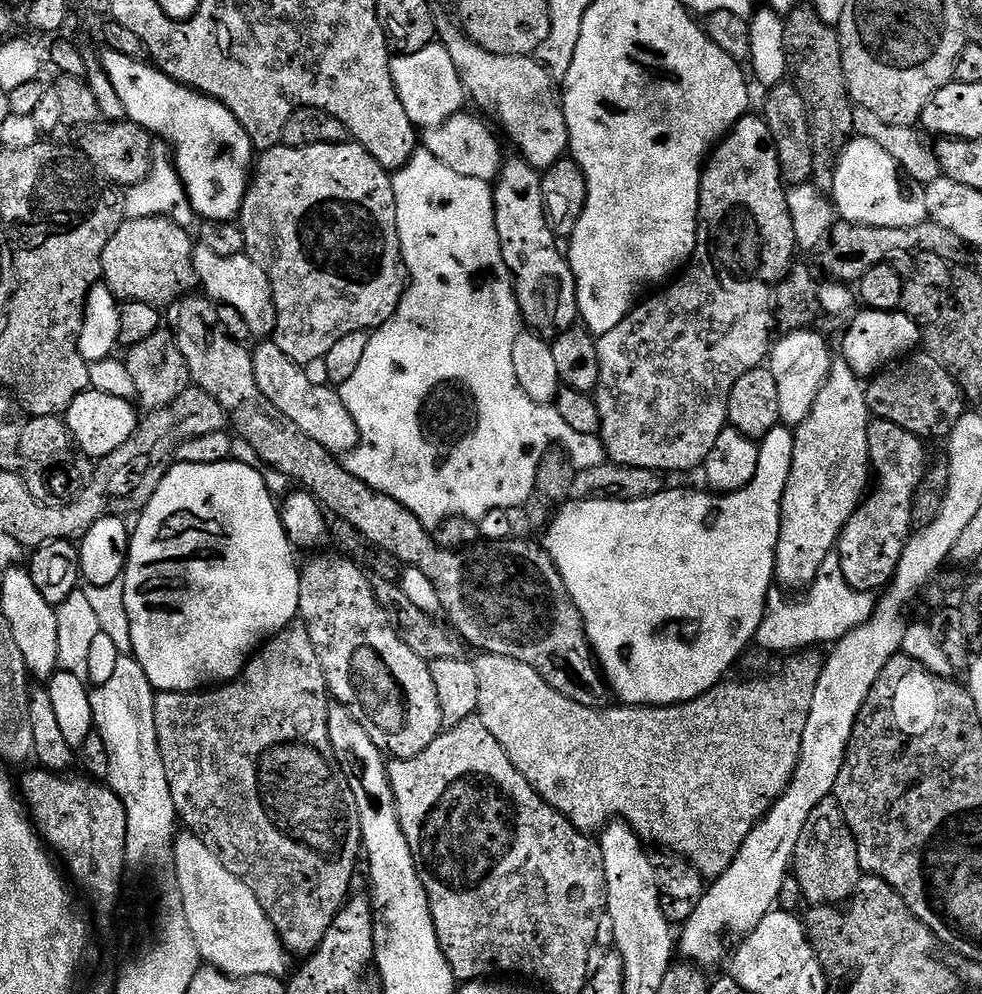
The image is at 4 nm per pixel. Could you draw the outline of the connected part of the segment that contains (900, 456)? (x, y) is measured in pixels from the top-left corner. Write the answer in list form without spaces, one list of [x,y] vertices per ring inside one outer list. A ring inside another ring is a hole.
[[[873,419],[868,426],[868,463],[874,473],[874,487],[867,493],[866,499],[853,514],[839,534],[838,555],[842,574],[846,582],[859,592],[879,593],[887,589],[892,582],[902,552],[908,544],[908,537],[914,531],[912,507],[916,491],[924,480],[924,475],[930,467],[928,452],[924,449],[925,441],[915,436],[910,430],[902,430],[902,426],[894,426],[894,422]]]

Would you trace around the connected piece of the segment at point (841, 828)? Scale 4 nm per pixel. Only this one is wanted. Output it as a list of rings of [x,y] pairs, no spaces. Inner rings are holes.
[[[835,795],[822,798],[822,802],[818,802],[818,806],[810,810],[810,818],[806,818],[802,826],[802,834],[798,838],[790,868],[794,876],[796,872],[795,887],[800,889],[800,895],[805,901],[809,900],[809,905],[839,906],[854,894],[862,875],[858,862],[858,846]]]

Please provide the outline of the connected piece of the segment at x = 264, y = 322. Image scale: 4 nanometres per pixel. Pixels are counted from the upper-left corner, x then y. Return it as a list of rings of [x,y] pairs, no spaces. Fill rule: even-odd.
[[[199,245],[193,251],[197,279],[205,295],[215,303],[228,305],[244,318],[258,338],[271,337],[276,330],[276,306],[273,302],[272,283],[263,265],[248,255],[222,256],[208,247]]]

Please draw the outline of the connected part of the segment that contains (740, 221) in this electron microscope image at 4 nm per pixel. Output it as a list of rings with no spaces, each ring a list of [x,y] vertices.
[[[745,114],[728,135],[716,145],[710,159],[700,174],[700,209],[696,215],[696,248],[692,251],[690,263],[683,269],[684,277],[677,284],[669,283],[665,292],[652,296],[648,301],[637,303],[628,317],[610,334],[599,337],[595,341],[598,370],[594,399],[600,415],[600,441],[604,444],[604,455],[613,464],[645,468],[651,472],[667,474],[667,472],[688,472],[691,468],[699,469],[704,459],[714,450],[714,442],[718,442],[718,434],[722,434],[728,424],[728,399],[730,390],[734,390],[734,382],[742,378],[750,370],[761,367],[769,359],[770,345],[773,343],[774,317],[772,315],[772,294],[780,277],[788,271],[793,263],[792,255],[798,252],[794,226],[791,224],[790,210],[787,209],[786,181],[780,174],[780,163],[776,153],[776,144],[768,129],[763,115]]]

